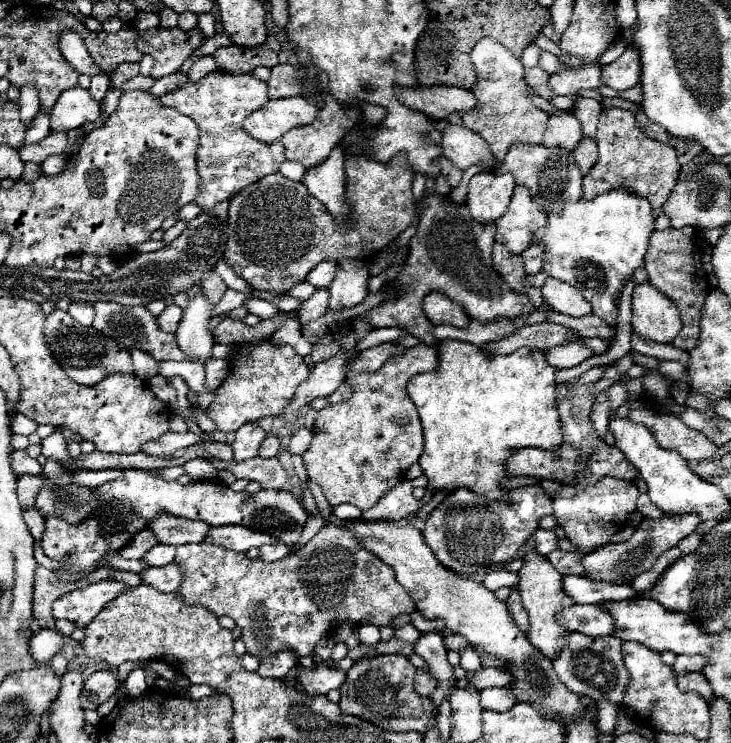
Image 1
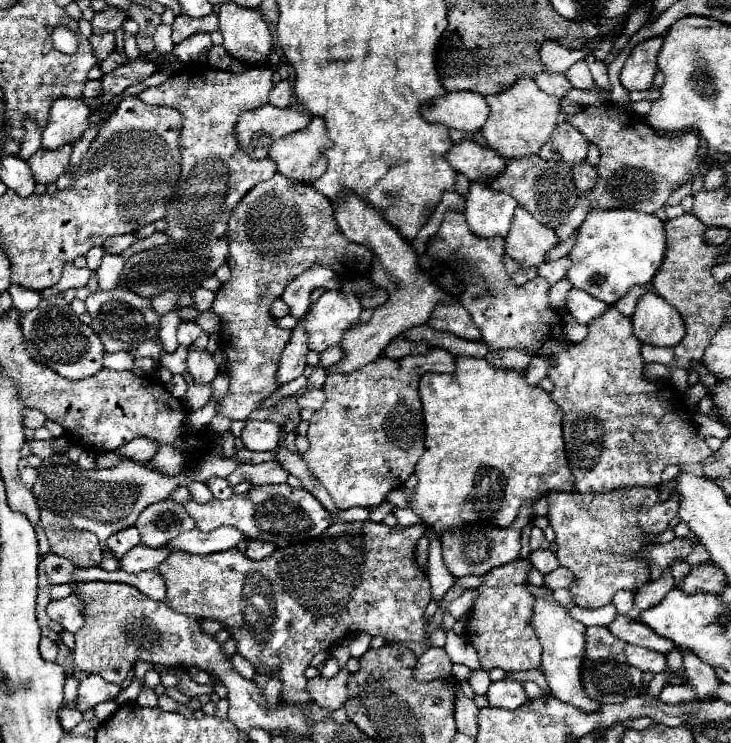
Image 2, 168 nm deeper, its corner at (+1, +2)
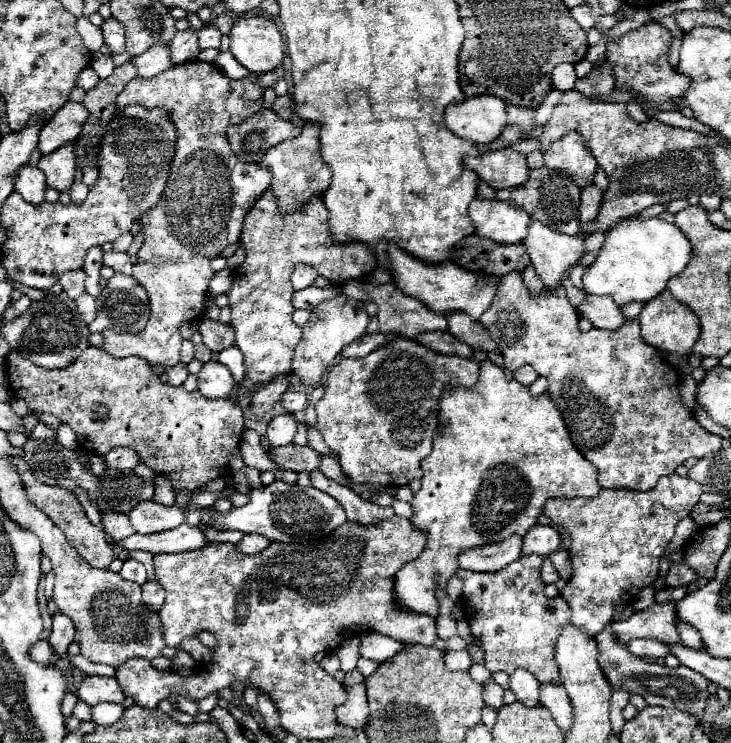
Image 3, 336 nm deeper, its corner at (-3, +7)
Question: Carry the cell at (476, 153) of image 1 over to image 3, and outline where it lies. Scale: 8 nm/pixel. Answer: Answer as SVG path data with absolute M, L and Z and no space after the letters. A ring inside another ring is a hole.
M512 148L486 152L482 156L466 156L464 164L494 190L516 188L528 182L530 168L526 164L526 154Z

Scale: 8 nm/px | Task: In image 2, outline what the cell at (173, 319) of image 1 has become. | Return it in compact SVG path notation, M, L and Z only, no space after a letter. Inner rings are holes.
M180 321L178 323L178 341L180 341L180 345L190 345L190 343L194 343L200 335L206 335L204 333L204 329L196 323L196 321Z

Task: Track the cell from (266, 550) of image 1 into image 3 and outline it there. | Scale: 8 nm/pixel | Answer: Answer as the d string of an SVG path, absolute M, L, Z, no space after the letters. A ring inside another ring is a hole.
M246 534L236 548L240 548L242 554L260 554L264 548L270 546L270 540L264 536L256 536L256 534Z

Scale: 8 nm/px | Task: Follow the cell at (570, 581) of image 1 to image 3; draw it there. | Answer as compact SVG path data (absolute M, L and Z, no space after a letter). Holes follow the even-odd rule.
M544 558L544 562L542 562L542 580L544 580L544 584L554 584L558 578L560 578L560 576L558 576L558 572L554 570L552 562L550 562L548 558Z

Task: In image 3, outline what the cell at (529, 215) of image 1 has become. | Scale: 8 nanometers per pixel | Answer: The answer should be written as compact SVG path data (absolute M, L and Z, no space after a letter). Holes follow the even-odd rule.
M532 220L528 226L528 238L524 246L530 254L532 266L536 274L542 278L548 290L556 290L564 278L564 274L580 262L584 254L584 238L556 234L548 226Z

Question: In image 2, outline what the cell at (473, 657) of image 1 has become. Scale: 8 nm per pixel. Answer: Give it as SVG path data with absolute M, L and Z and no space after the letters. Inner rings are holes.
M474 669L472 675L470 675L470 687L474 689L474 693L478 695L484 695L490 687L490 677L488 677L488 671L484 669Z

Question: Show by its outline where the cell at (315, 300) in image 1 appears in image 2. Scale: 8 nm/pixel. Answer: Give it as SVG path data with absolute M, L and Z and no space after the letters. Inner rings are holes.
M300 319L298 325L292 329L292 337L280 355L280 369L278 369L280 383L288 383L304 373L306 353L308 353L308 339L304 333L304 319Z

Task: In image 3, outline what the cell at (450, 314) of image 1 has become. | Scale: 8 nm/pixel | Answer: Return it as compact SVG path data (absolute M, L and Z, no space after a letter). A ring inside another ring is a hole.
M454 312L448 314L448 326L450 326L450 334L456 336L458 340L464 340L464 344L468 344L474 350L484 350L484 352L500 352L500 348L494 344L494 340L490 338L490 334L484 330L484 326L480 322L472 322L466 314L462 312Z

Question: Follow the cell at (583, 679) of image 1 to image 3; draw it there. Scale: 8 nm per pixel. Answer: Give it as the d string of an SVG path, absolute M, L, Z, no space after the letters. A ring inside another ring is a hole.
M604 628L598 636L598 662L610 682L610 686L624 686L628 692L636 692L640 696L644 696L644 700L650 706L672 706L672 708L680 708L684 712L688 712L690 716L694 716L700 722L700 712L704 712L704 700L710 696L708 692L708 684L710 680L706 680L704 676L700 676L698 672L692 672L686 666L676 666L676 668L668 668L656 662L646 662L642 658L636 658L628 652L628 648L624 644L620 644L618 640L614 640L610 628Z

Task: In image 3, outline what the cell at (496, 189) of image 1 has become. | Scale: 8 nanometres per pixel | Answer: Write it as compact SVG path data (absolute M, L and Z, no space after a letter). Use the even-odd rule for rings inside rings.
M476 198L468 214L476 226L476 234L498 244L520 244L528 236L530 216L512 202Z

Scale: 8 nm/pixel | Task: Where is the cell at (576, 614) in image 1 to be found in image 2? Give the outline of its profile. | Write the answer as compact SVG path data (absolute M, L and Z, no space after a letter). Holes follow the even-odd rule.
M618 615L608 629L612 633L616 633L616 637L620 637L626 643L638 645L638 647L646 647L646 649L654 649L660 653L668 653L676 647L672 647L672 641L664 641L664 637L658 637L652 629L648 629L646 625L642 625L640 621L628 621L624 615Z

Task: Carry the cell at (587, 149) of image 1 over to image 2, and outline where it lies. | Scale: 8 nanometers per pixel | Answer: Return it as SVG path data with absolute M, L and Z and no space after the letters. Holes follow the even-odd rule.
M582 161L580 165L576 165L574 183L576 183L576 189L578 189L580 195L584 191L588 191L590 187L594 187L594 183L596 183L596 167L592 167L588 161Z

